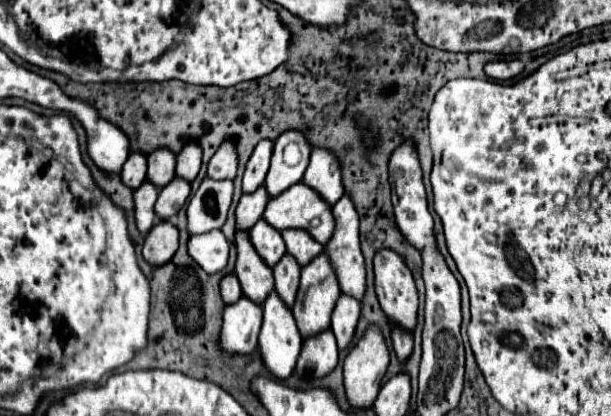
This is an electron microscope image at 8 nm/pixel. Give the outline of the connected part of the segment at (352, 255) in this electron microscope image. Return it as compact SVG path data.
M340 199L334 207L332 207L332 215L336 221L334 233L330 237L330 241L324 245L324 253L330 261L330 267L338 279L338 287L340 293L350 295L358 301L364 299L366 293L366 265L364 265L364 257L360 251L360 241L358 241L358 213L354 211L354 203L350 199Z

